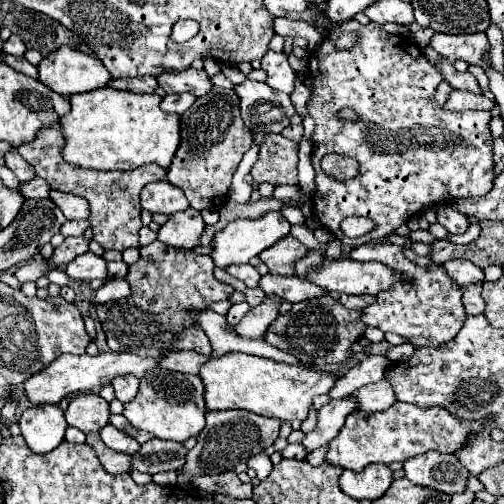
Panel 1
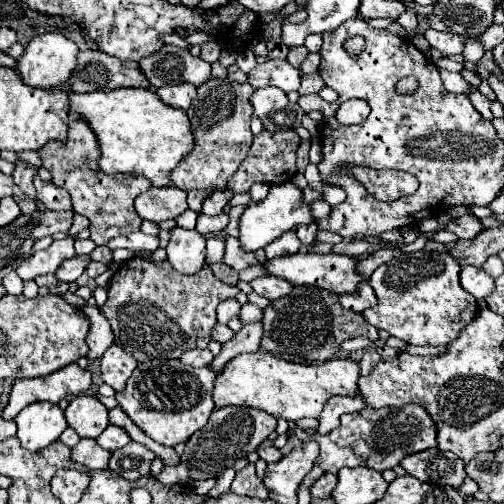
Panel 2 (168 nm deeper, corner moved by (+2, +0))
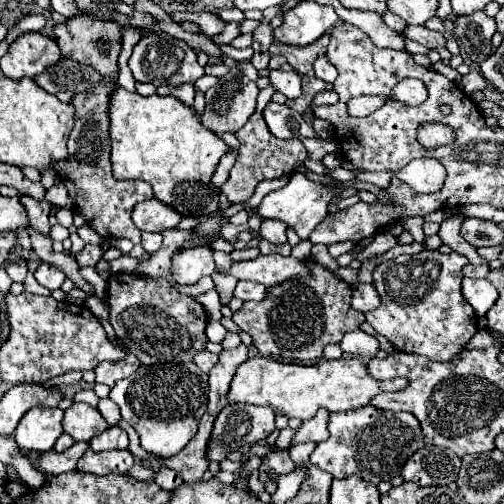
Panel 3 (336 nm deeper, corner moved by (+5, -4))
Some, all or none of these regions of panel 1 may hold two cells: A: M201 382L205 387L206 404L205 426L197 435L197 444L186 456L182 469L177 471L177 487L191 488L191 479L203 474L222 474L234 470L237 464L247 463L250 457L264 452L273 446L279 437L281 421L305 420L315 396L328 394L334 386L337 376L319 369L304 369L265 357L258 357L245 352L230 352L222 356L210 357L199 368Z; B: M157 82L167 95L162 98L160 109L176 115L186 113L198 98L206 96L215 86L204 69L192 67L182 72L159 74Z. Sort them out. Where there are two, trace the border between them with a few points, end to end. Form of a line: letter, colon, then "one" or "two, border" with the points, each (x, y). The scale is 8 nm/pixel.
A: two, border (207, 411), (241, 408), (260, 415), (277, 417), (280, 421)
B: two, border (166, 94), (186, 92), (191, 93), (196, 99)

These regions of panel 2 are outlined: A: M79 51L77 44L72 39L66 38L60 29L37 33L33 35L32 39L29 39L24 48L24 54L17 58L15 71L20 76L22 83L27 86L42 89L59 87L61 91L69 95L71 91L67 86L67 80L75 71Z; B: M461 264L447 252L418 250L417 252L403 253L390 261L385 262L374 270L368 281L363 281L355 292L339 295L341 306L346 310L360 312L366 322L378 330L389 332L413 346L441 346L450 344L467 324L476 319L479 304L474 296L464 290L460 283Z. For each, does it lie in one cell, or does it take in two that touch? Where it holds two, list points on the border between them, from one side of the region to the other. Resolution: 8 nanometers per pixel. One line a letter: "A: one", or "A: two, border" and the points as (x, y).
A: one
B: two, border (368, 281), (376, 296), (376, 302), (361, 313)

